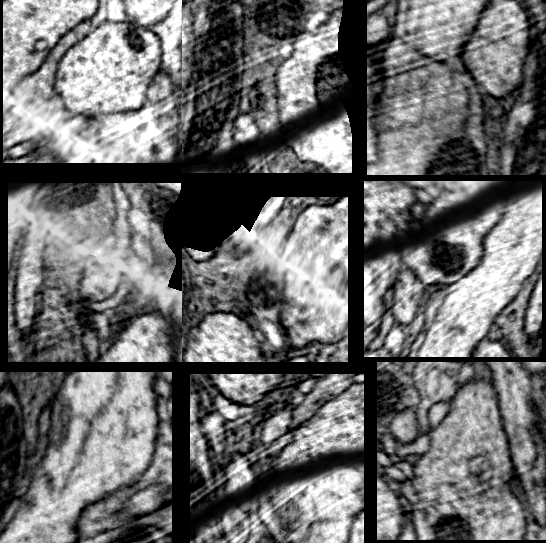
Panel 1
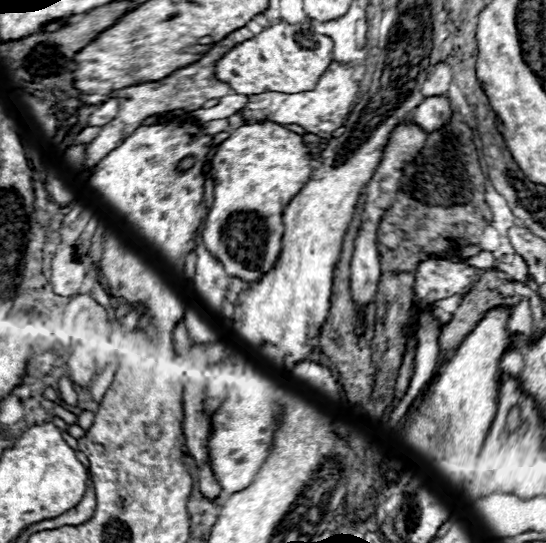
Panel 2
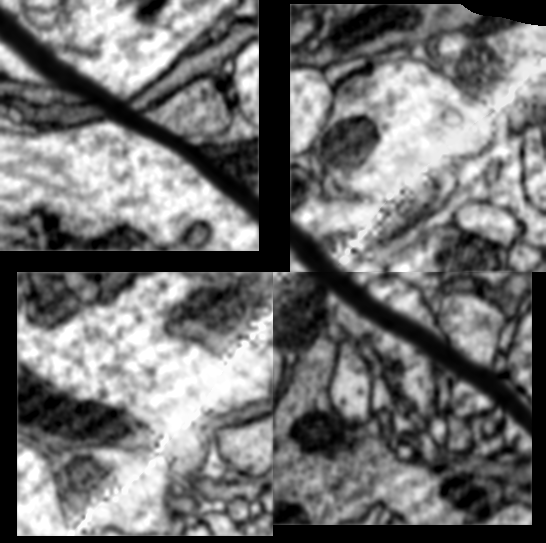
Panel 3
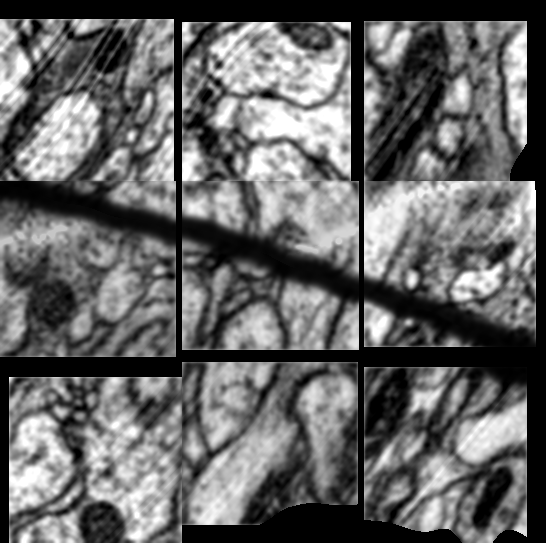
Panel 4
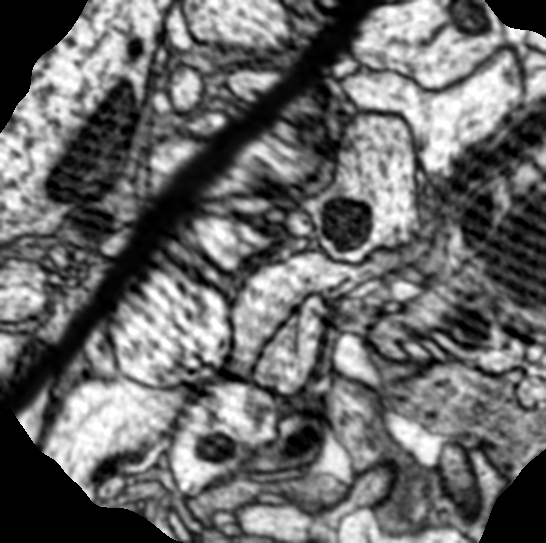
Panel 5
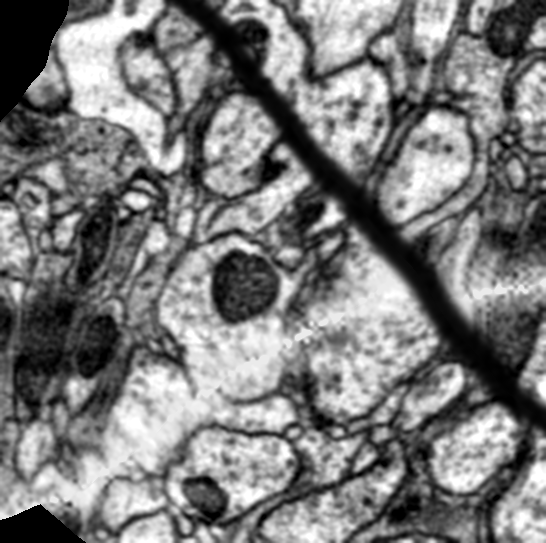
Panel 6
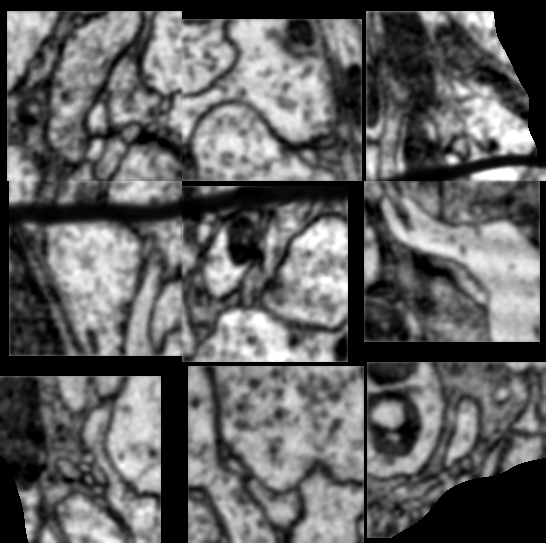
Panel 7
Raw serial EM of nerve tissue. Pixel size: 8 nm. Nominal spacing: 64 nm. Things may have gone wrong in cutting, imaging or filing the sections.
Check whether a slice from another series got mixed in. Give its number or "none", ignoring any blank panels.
3

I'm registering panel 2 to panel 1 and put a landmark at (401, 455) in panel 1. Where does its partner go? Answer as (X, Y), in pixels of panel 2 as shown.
(77, 410)

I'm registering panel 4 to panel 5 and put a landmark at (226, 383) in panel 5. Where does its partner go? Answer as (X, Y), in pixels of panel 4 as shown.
(304, 374)

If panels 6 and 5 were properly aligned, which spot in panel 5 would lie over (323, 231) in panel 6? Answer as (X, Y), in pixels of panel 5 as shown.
(265, 220)

